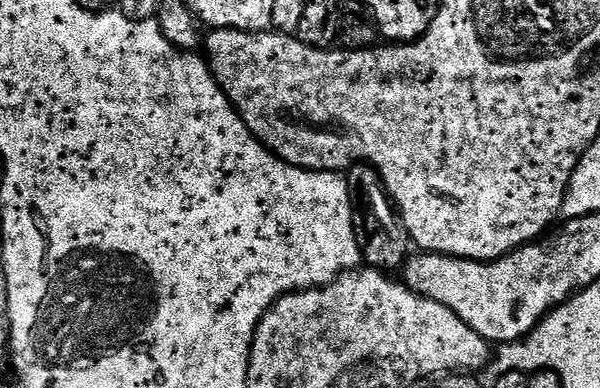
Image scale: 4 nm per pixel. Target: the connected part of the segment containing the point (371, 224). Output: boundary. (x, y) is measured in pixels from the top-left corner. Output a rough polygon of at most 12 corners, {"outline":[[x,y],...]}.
{"outline":[[345,172],[362,263],[397,272],[412,244],[382,175]]}

